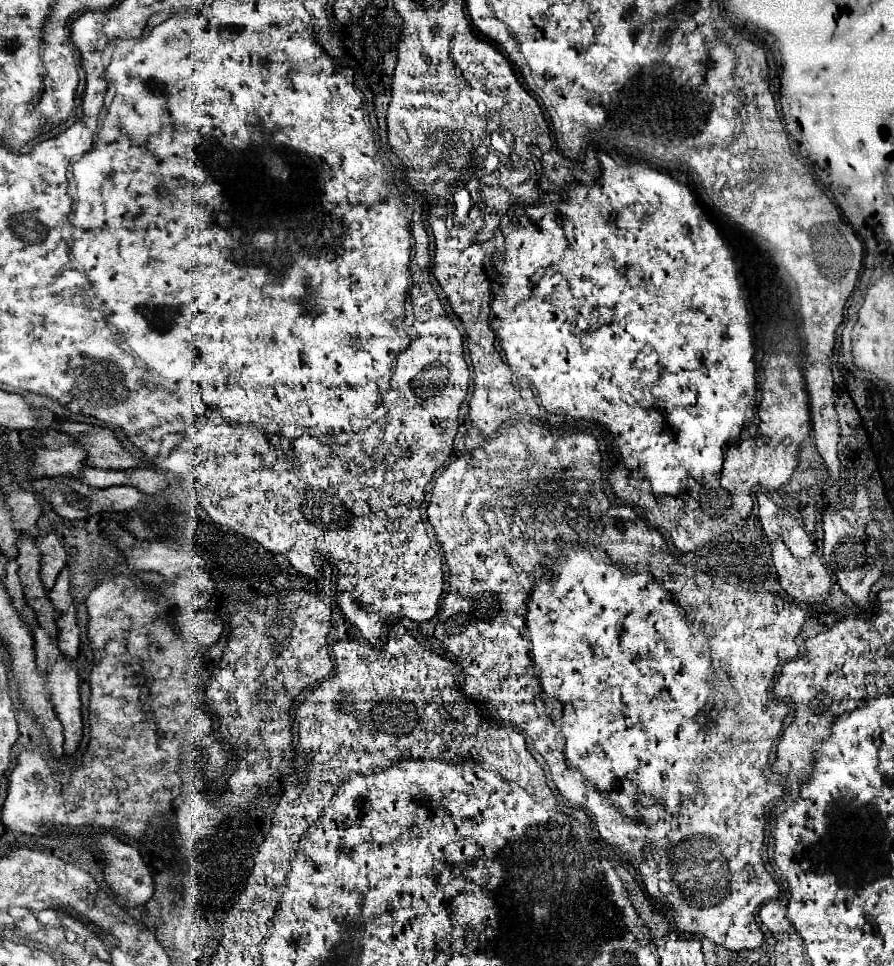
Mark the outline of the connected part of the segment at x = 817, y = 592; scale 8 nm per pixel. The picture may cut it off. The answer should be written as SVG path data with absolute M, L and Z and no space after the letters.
M771 540L771 558L783 592L803 604L819 604L829 596L831 576L821 560L813 554L807 560L797 560L779 540Z

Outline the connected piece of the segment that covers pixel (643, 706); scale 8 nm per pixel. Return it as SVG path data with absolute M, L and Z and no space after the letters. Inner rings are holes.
M531 422L504 424L498 432L487 438L481 436L478 428L473 426L473 430L475 434L461 436L459 442L457 442L456 434L451 458L457 448L459 448L459 458L453 460L451 466L443 472L443 498L433 498L429 504L429 510L431 510L429 522L435 530L439 546L445 552L445 560L449 568L449 592L441 604L435 632L439 640L449 642L447 650L457 656L457 662L461 666L459 674L463 678L463 684L461 684L463 692L475 698L479 704L483 704L493 720L511 724L519 732L523 732L527 748L534 757L542 756L542 762L546 762L549 766L551 778L555 786L559 788L559 792L563 794L563 798L590 811L603 840L617 844L617 848L627 856L627 860L639 872L647 893L673 910L677 928L679 924L689 924L689 918L693 918L697 910L705 910L705 916L695 914L693 930L689 930L691 934L703 934L705 938L709 938L715 944L725 946L727 950L759 948L763 944L763 932L755 920L755 912L759 910L759 906L763 906L765 902L777 900L779 896L779 886L769 876L759 856L759 850L763 846L763 830L765 830L765 806L781 796L781 782L777 782L781 778L769 772L771 768L769 752L773 748L773 742L781 734L783 720L789 714L789 706L773 698L769 688L775 682L777 668L783 662L793 660L799 652L795 638L805 622L805 610L797 606L797 602L781 594L745 588L741 584L731 584L731 580L721 580L721 576L709 576L695 568L689 568L691 558L699 555L699 550L692 552L692 556L687 554L688 560L684 562L671 556L670 550L667 550L665 538L657 530L647 528L647 524L637 516L633 508L619 506L619 500L615 498L603 470L599 468L601 454L597 448L597 440L593 436L573 434L567 438L567 442L557 442L555 436L547 428L541 428ZM551 562L555 562L551 572L545 572L543 578L537 580L539 576L537 570L543 570Z

